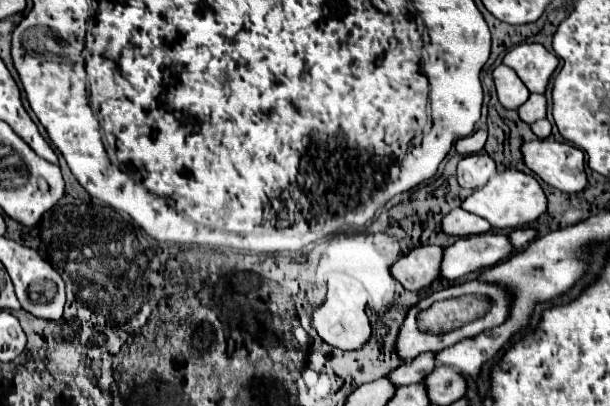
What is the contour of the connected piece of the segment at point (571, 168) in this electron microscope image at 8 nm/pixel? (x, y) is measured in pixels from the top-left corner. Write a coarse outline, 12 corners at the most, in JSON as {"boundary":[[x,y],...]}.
{"boundary":[[553,140],[521,148],[525,164],[561,192],[587,186],[585,154]]}

